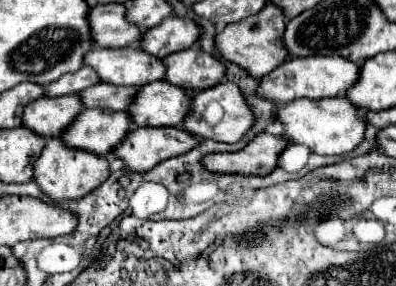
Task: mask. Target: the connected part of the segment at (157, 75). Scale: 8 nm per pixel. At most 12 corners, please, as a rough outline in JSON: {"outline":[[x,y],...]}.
{"outline":[[99,47],[85,57],[101,81],[143,87],[165,63],[141,47]]}

